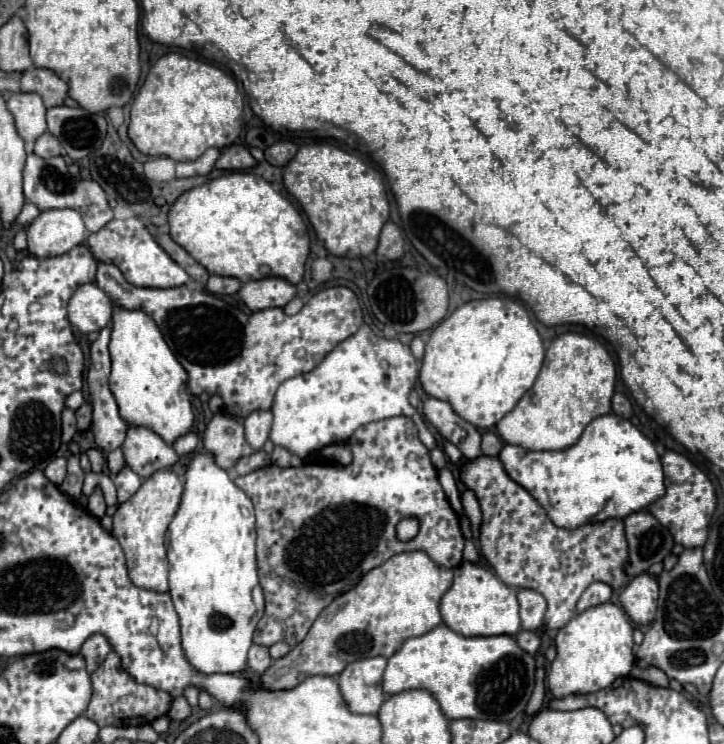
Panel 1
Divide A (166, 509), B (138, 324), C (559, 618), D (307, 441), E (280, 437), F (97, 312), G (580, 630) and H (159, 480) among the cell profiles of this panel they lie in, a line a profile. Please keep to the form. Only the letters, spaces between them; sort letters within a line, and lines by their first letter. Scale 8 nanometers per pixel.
A H
B
C
D E
F
G

